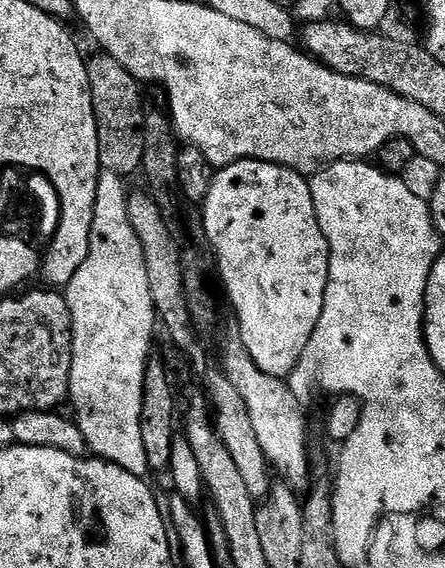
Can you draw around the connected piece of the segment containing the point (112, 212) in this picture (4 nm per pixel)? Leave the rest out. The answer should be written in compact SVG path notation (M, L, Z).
M102 172L99 179L99 187L95 195L95 207L93 208L93 222L91 223L91 243L89 244L89 254L79 267L79 271L64 286L63 296L69 304L71 311L71 323L73 324L73 358L71 359L71 383L69 384L69 401L77 414L75 420L79 431L83 431L88 452L96 455L100 460L109 461L112 465L123 467L123 471L131 471L131 475L145 477L150 472L147 463L147 452L143 449L142 432L140 431L140 415L143 412L144 401L144 373L151 358L149 344L153 341L153 325L158 324L157 312L153 310L153 300L151 299L151 287L147 283L147 263L143 259L143 247L139 243L139 235L135 235L135 227L131 227L129 222L129 193L125 189L126 178L119 174Z

